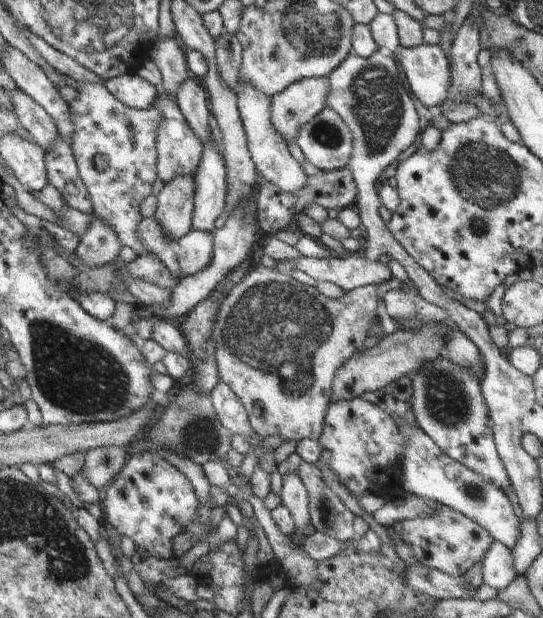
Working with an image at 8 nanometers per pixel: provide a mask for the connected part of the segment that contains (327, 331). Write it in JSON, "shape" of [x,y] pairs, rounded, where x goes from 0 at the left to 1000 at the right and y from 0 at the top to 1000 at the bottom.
{"shape":[[[475,429],[420,471],[400,503],[390,536],[392,576],[403,613],[427,628],[453,660],[468,699],[490,709],[508,704],[519,710],[517,717],[551,715],[564,709],[584,714],[610,654],[621,597],[670,561],[670,549],[678,545],[676,529],[700,521],[692,508],[698,461],[659,463],[641,469],[628,482],[604,482],[578,463],[549,456],[532,442]]]}

